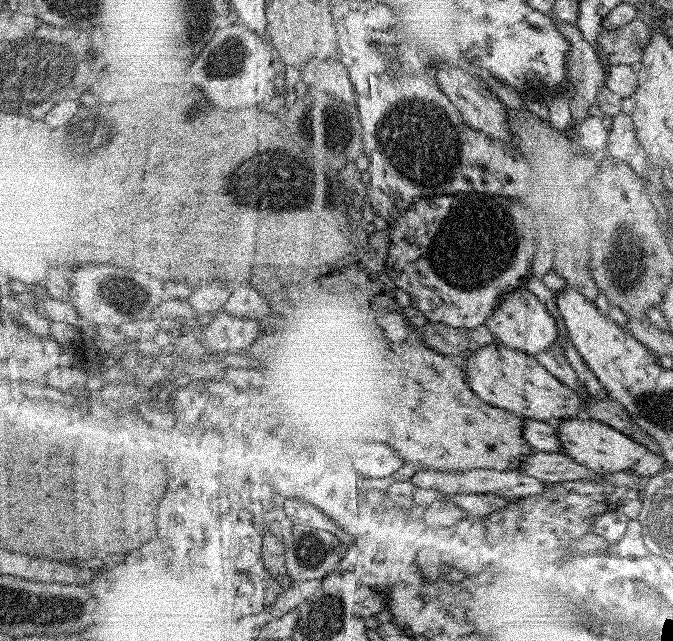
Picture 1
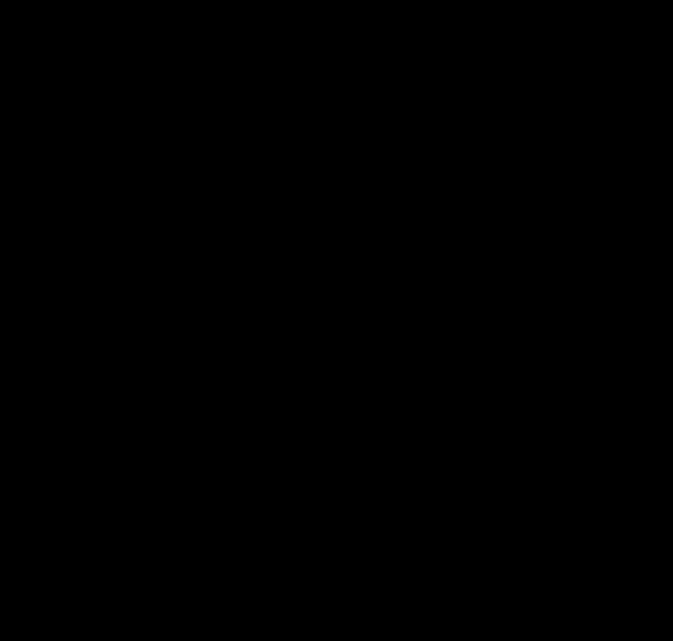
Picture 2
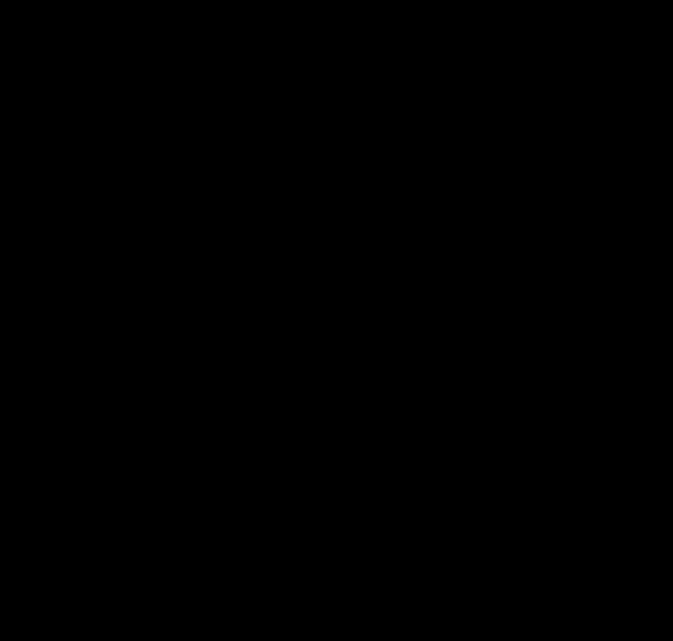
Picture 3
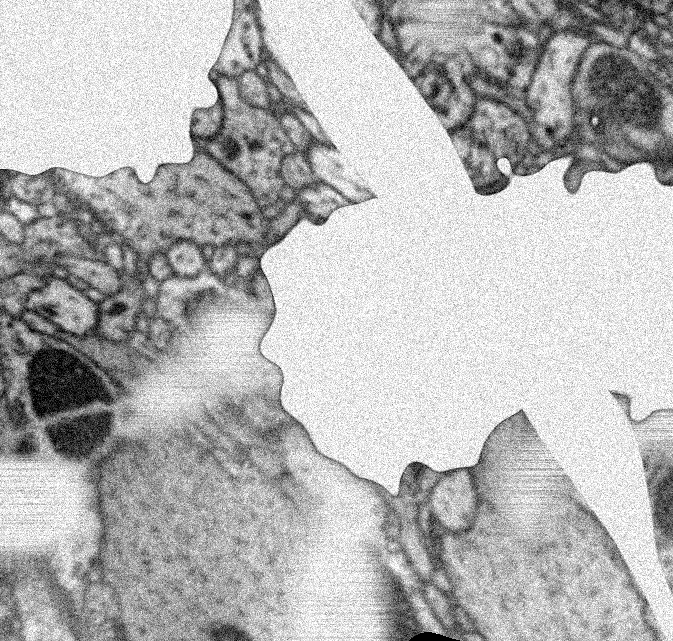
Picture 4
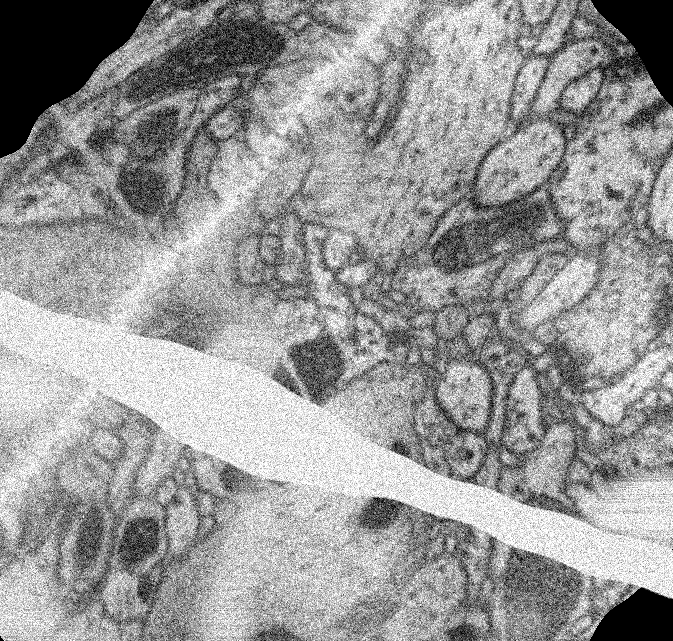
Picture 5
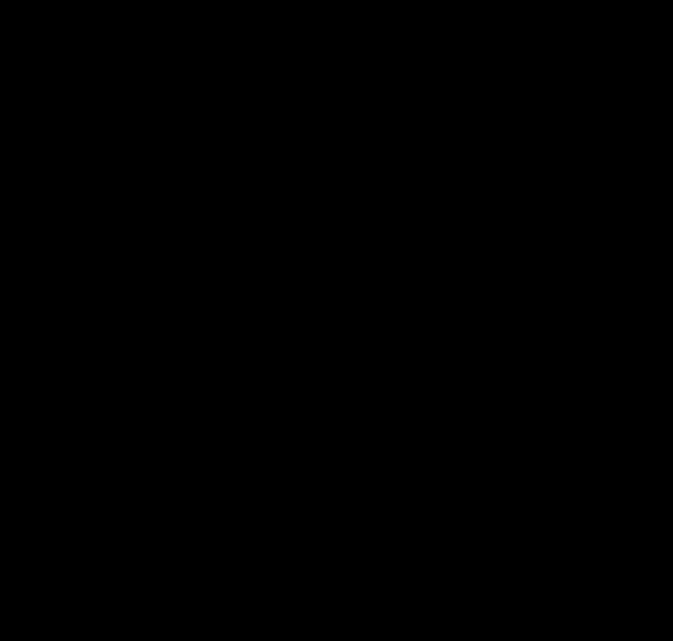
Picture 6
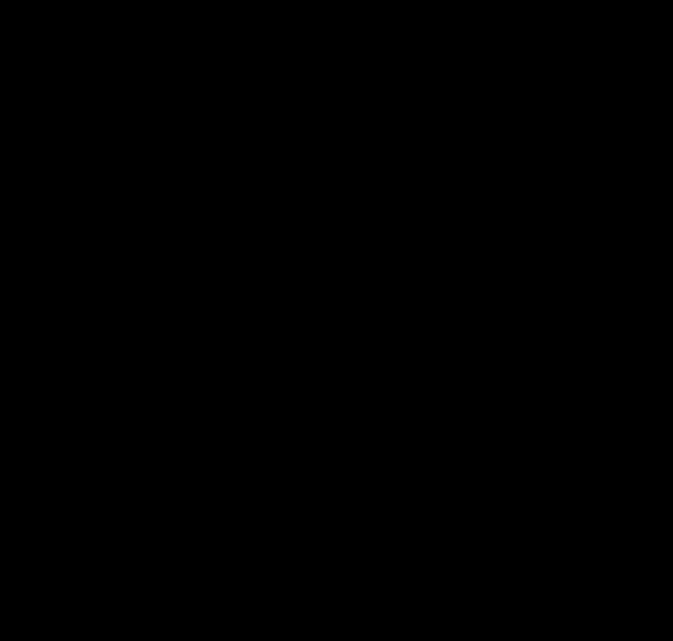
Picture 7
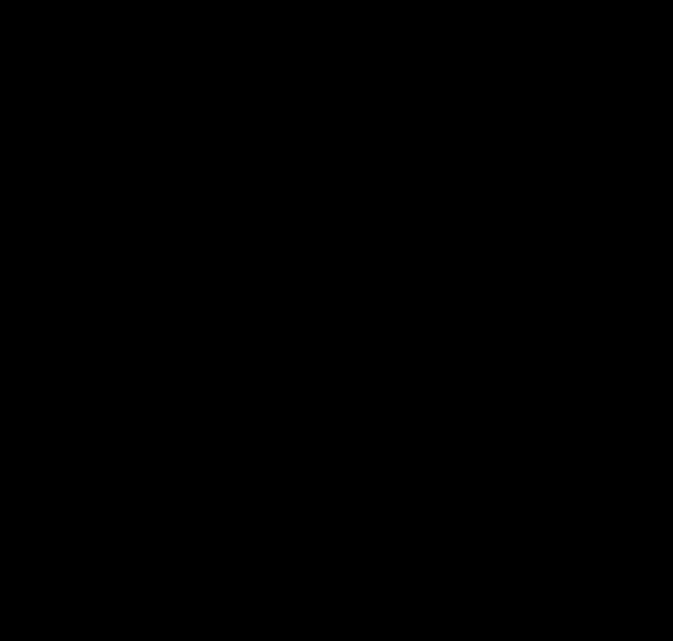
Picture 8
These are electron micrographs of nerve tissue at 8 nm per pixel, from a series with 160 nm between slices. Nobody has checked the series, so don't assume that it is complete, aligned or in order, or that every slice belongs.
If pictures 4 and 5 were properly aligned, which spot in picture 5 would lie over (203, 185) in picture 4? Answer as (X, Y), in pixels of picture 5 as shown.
(403, 239)

